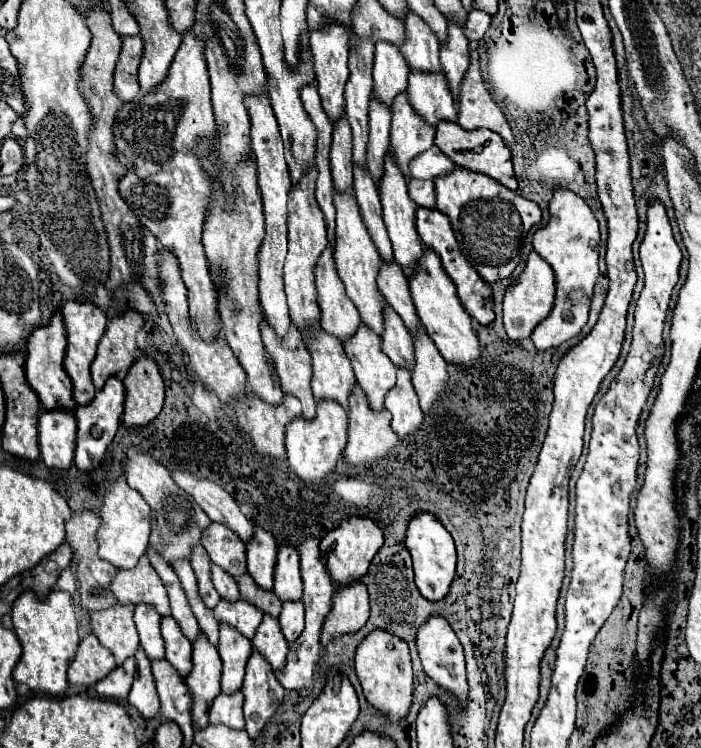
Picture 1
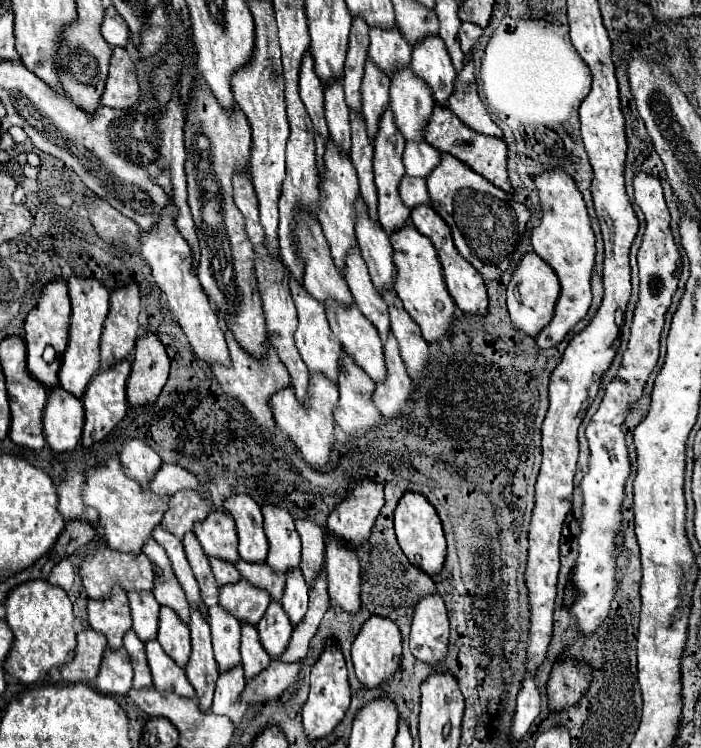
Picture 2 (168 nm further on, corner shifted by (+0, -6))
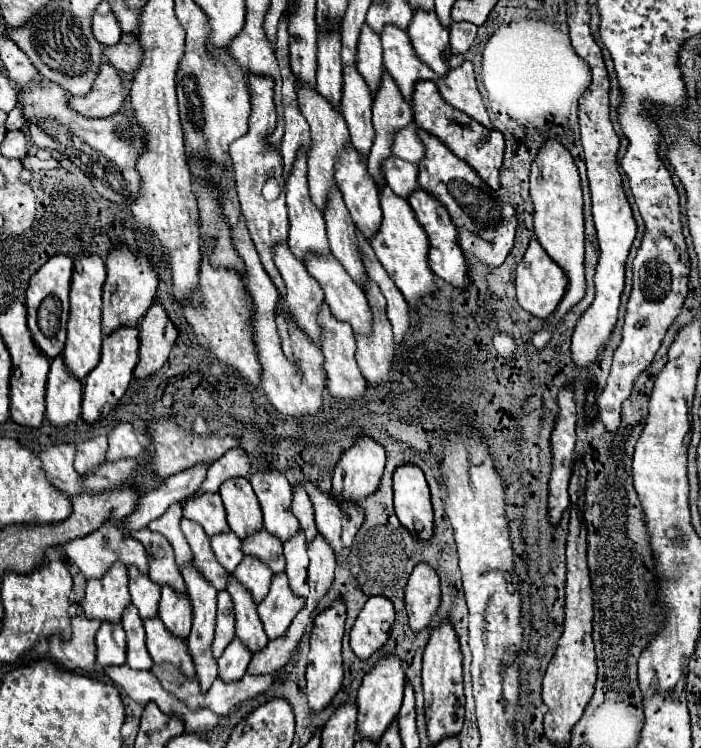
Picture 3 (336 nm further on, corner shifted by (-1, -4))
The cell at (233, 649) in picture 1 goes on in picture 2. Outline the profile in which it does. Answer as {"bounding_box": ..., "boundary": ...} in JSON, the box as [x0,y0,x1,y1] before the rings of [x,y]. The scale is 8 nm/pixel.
{"bounding_box":[208,606,240,672],"boundary":[[[222,606],[208,608],[214,656],[222,672],[240,664],[240,622]]]}

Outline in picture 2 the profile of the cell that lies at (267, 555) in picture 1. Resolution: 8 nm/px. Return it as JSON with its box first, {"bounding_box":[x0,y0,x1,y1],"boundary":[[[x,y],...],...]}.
{"bounding_box":[222,494,268,562],"boundary":[[[234,494],[222,504],[236,522],[238,552],[246,562],[264,562],[268,554],[268,538],[262,528],[260,506],[248,494]]]}

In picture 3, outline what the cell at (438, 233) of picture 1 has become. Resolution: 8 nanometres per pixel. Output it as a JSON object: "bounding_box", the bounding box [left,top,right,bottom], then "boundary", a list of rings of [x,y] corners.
{"bounding_box":[409,188,471,290],"boundary":[[[421,188],[415,190],[415,194],[411,194],[409,204],[411,204],[411,208],[413,208],[413,212],[415,212],[419,224],[425,228],[425,232],[427,232],[427,236],[429,236],[429,244],[431,244],[431,248],[429,248],[429,266],[431,266],[431,270],[433,270],[439,278],[443,278],[445,282],[449,282],[451,286],[455,286],[455,288],[459,288],[459,290],[469,288],[469,286],[471,286],[469,264],[467,264],[467,260],[465,260],[465,256],[463,256],[459,244],[457,244],[457,230],[455,230],[455,226],[453,226],[449,214],[447,214],[447,210],[441,206],[439,200],[431,198],[431,194],[427,194],[427,192],[421,190]]]}

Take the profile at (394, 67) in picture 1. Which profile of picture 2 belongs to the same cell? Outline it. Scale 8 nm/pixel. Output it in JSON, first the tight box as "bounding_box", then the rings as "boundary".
{"bounding_box":[368,26,412,74],"boundary":[[[394,26],[390,32],[382,32],[382,28],[370,28],[368,54],[386,74],[392,74],[392,68],[410,64],[412,48],[406,44],[406,40],[402,40],[398,26]]]}

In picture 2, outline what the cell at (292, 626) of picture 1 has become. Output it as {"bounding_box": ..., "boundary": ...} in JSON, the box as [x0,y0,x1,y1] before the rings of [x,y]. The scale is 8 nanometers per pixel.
{"bounding_box":[282,568,308,626],"boundary":[[[296,568],[294,572],[290,572],[286,576],[286,590],[284,590],[282,606],[294,626],[304,618],[304,614],[308,610],[308,586],[304,582],[300,568]]]}

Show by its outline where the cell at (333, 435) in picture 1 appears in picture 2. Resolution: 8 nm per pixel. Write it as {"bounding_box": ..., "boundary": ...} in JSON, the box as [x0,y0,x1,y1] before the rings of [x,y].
{"bounding_box":[270,376,338,468],"boundary":[[[310,376],[308,396],[304,402],[298,402],[292,388],[284,388],[282,392],[276,392],[276,396],[270,398],[270,408],[274,412],[276,424],[290,436],[290,440],[300,450],[302,458],[314,466],[324,468],[330,458],[330,450],[334,444],[334,416],[332,410],[338,402],[338,388],[336,384],[330,384],[326,376]]]}

